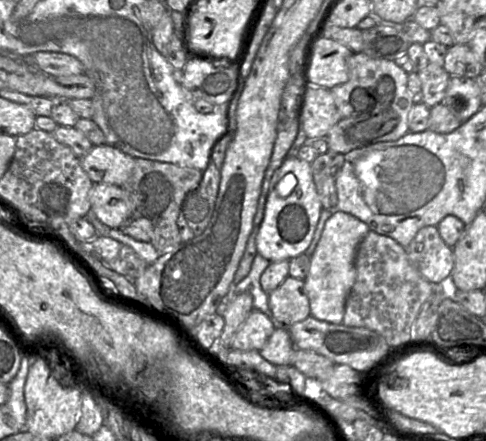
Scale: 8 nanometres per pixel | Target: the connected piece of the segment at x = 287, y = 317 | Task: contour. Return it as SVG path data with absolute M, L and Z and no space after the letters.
M286 277L268 294L268 307L278 325L289 327L306 319L310 315L310 306L304 280Z

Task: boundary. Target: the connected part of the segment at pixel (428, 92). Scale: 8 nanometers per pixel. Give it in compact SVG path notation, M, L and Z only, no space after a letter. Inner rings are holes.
M432 62L417 72L421 81L422 103L429 108L441 103L451 77L448 72Z

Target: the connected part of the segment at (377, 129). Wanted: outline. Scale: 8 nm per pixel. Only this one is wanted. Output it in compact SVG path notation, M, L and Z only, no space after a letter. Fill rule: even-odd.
M352 53L347 61L349 79L331 90L338 121L326 136L330 153L347 154L372 144L400 139L409 130L409 113L414 103L408 90L408 73L394 61Z

